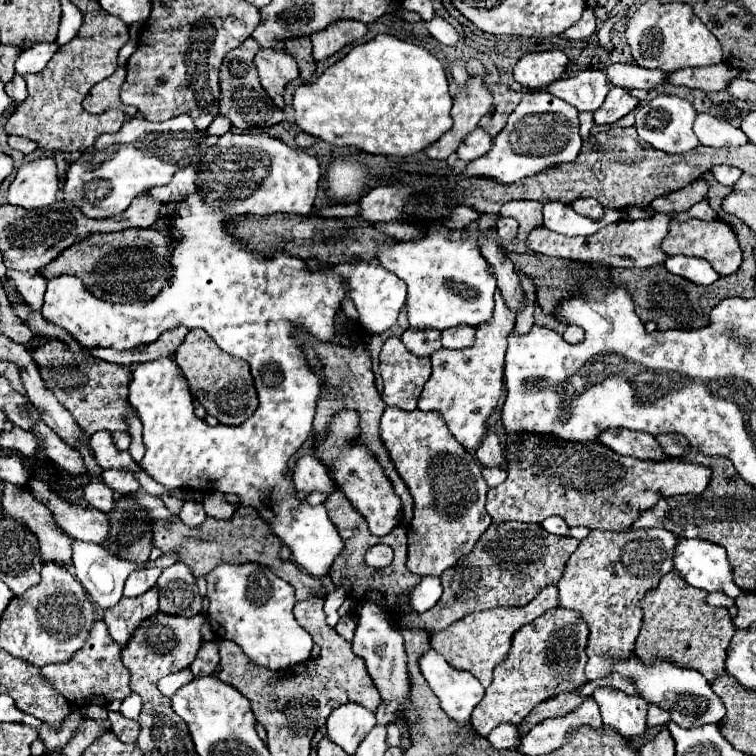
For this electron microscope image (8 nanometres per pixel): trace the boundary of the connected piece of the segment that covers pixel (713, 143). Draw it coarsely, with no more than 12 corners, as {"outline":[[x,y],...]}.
{"outline":[[708,113],[696,117],[694,133],[708,147],[748,143],[742,129]]}

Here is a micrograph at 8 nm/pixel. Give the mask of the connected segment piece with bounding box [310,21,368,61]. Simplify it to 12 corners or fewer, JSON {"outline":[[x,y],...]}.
{"outline":[[338,21],[312,35],[314,59],[324,61],[362,39],[366,25]]}

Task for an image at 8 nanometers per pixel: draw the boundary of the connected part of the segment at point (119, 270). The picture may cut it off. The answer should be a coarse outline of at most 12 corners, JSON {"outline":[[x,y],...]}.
{"outline":[[156,229],[92,233],[40,273],[98,299],[152,299],[170,275]]}

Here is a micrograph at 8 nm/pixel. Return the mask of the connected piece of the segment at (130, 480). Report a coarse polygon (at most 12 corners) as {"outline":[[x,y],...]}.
{"outline":[[106,469],[102,483],[116,495],[140,489],[128,469]]}

